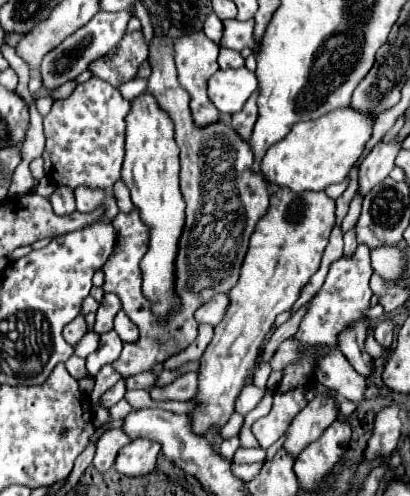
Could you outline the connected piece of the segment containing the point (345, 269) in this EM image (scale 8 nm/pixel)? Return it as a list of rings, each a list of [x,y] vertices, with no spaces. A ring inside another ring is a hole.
[[[359,244],[355,254],[341,256],[339,260],[335,260],[329,268],[323,288],[311,300],[311,306],[309,306],[295,338],[301,342],[309,342],[309,344],[325,344],[329,348],[337,348],[339,332],[345,330],[349,324],[363,320],[363,310],[369,308],[369,298],[373,296],[373,292],[369,288],[371,274],[373,274],[373,270],[369,264],[369,246],[367,244]]]

